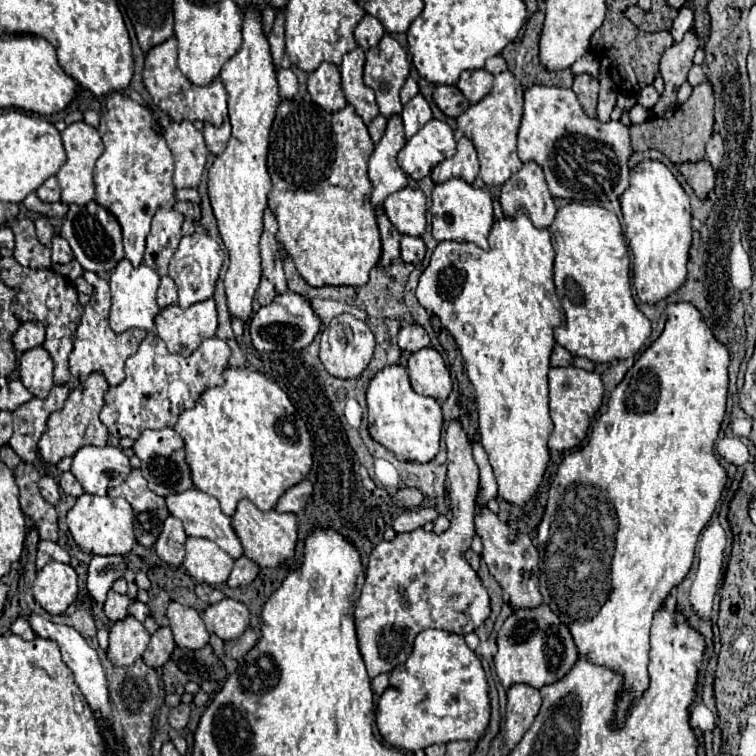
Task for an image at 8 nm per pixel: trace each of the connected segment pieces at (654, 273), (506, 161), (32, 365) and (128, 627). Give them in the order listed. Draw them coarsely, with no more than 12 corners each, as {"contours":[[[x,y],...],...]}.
{"contours":[[[666,164],[620,196],[632,282],[656,304],[686,278],[688,194]],[[512,72],[456,118],[480,178],[502,186],[522,168],[522,86]],[[46,348],[20,358],[20,378],[38,398],[46,398],[54,362]],[[128,616],[110,628],[108,658],[130,666],[150,634]]]}

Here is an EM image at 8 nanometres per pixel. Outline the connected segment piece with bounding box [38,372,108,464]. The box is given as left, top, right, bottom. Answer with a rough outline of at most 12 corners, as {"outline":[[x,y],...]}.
{"outline":[[100,372],[72,388],[38,442],[58,464],[88,444],[106,446],[98,418],[108,382]]}

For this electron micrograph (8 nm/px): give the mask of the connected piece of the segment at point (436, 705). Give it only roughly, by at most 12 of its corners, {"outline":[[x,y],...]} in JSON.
{"outline":[[422,630],[376,706],[380,736],[416,752],[480,740],[482,662]]}

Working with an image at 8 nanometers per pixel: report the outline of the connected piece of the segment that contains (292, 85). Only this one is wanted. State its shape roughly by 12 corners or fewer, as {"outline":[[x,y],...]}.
{"outline":[[278,70],[280,98],[290,100],[298,92],[296,74]]}

